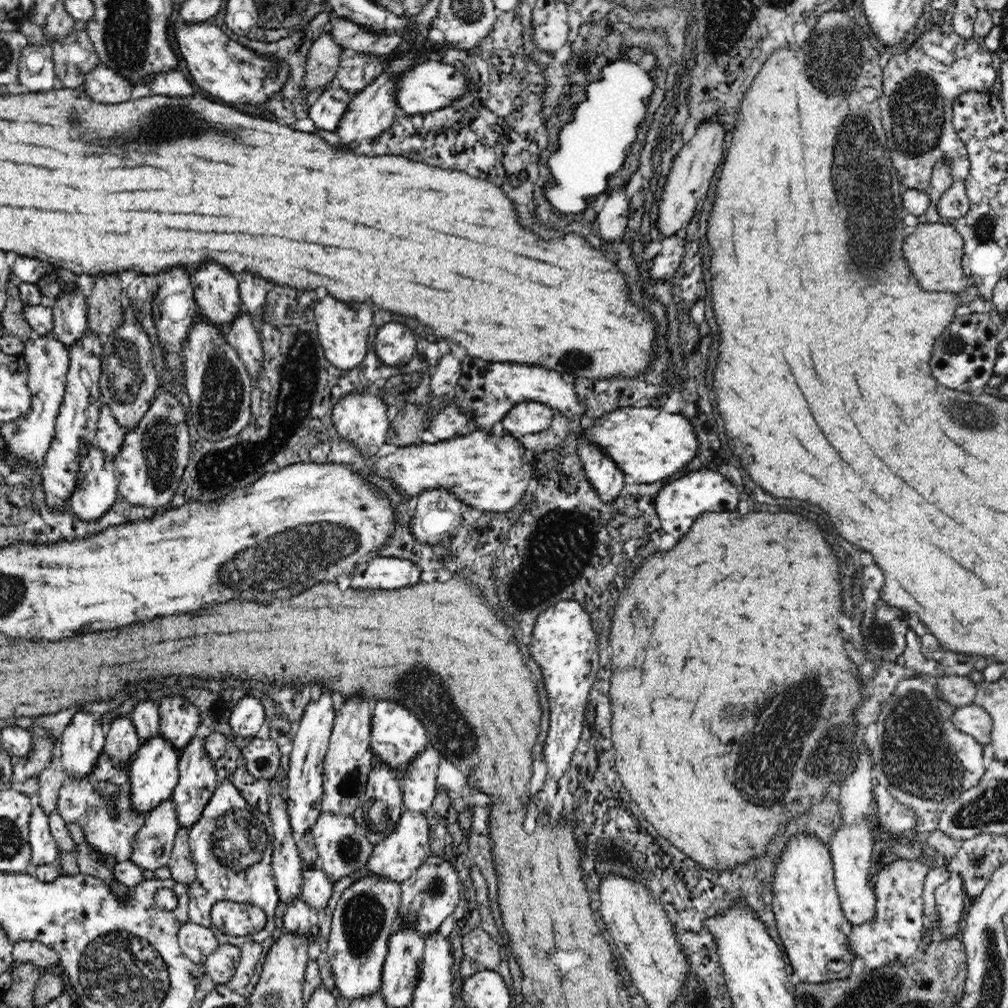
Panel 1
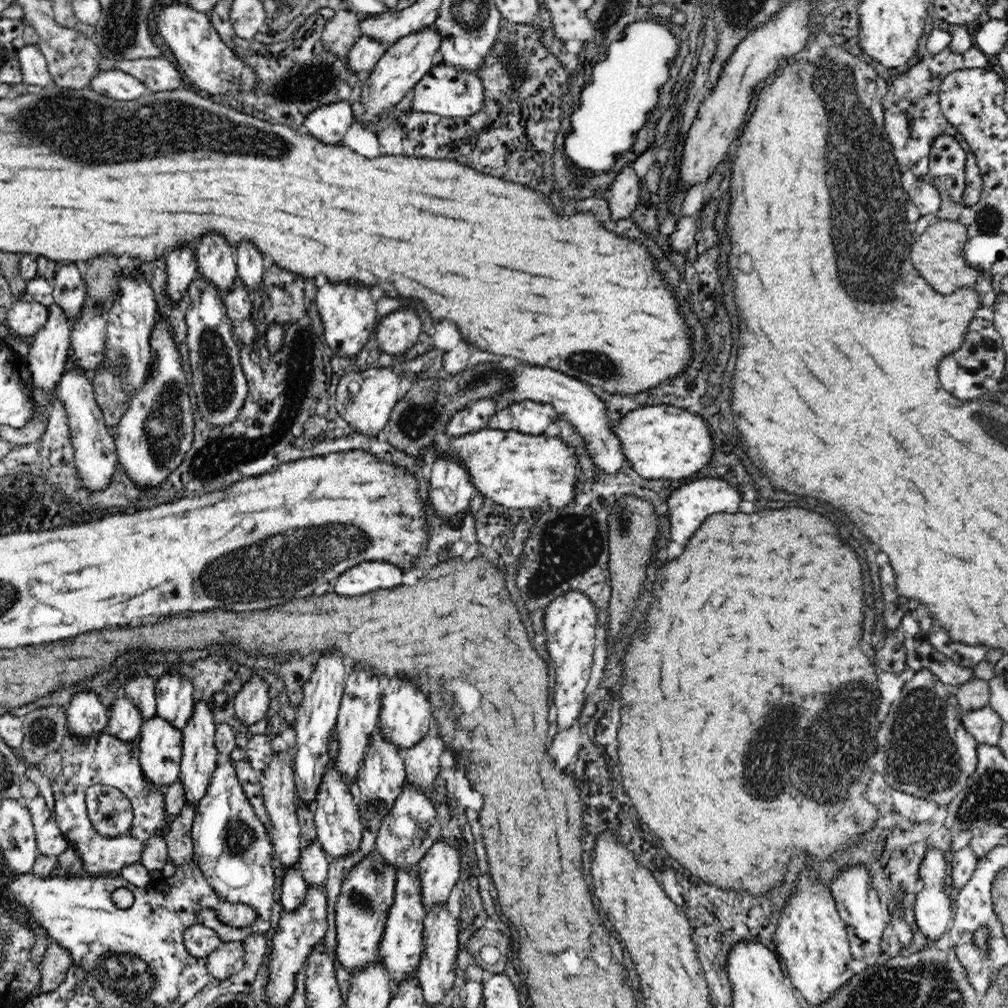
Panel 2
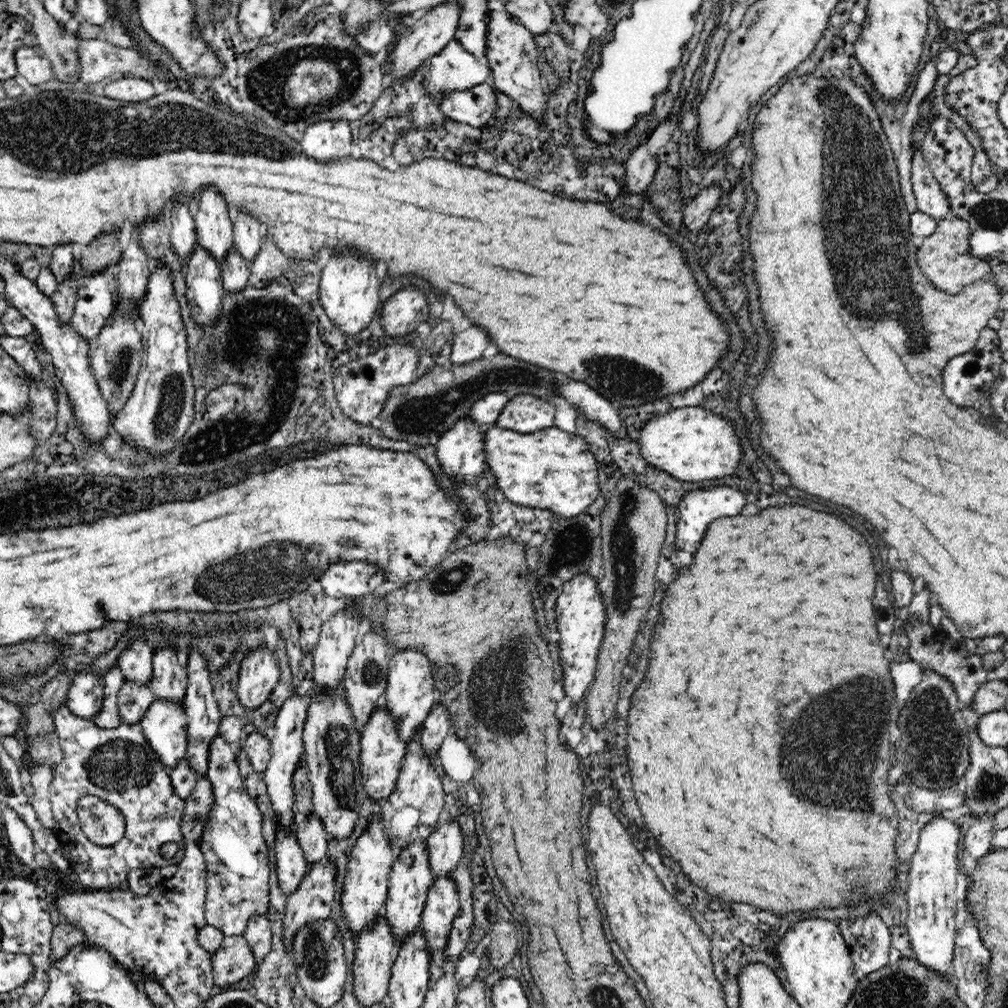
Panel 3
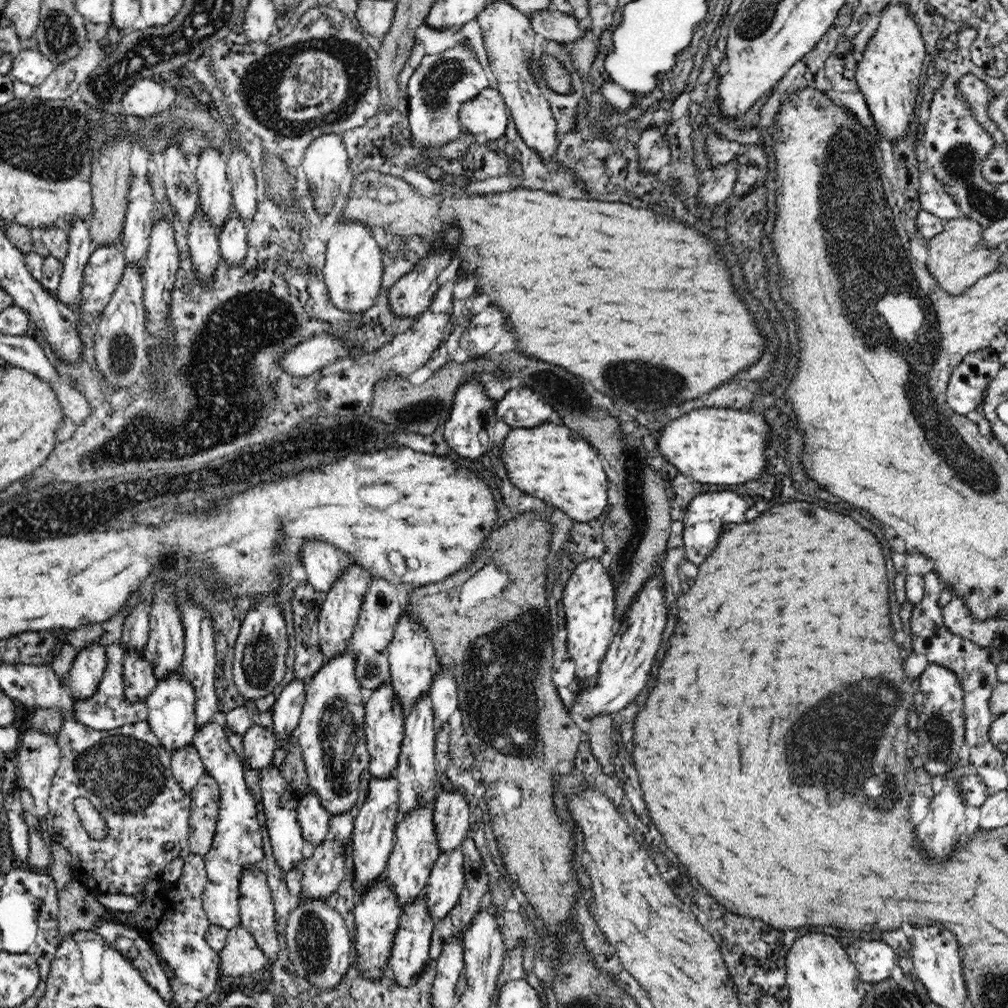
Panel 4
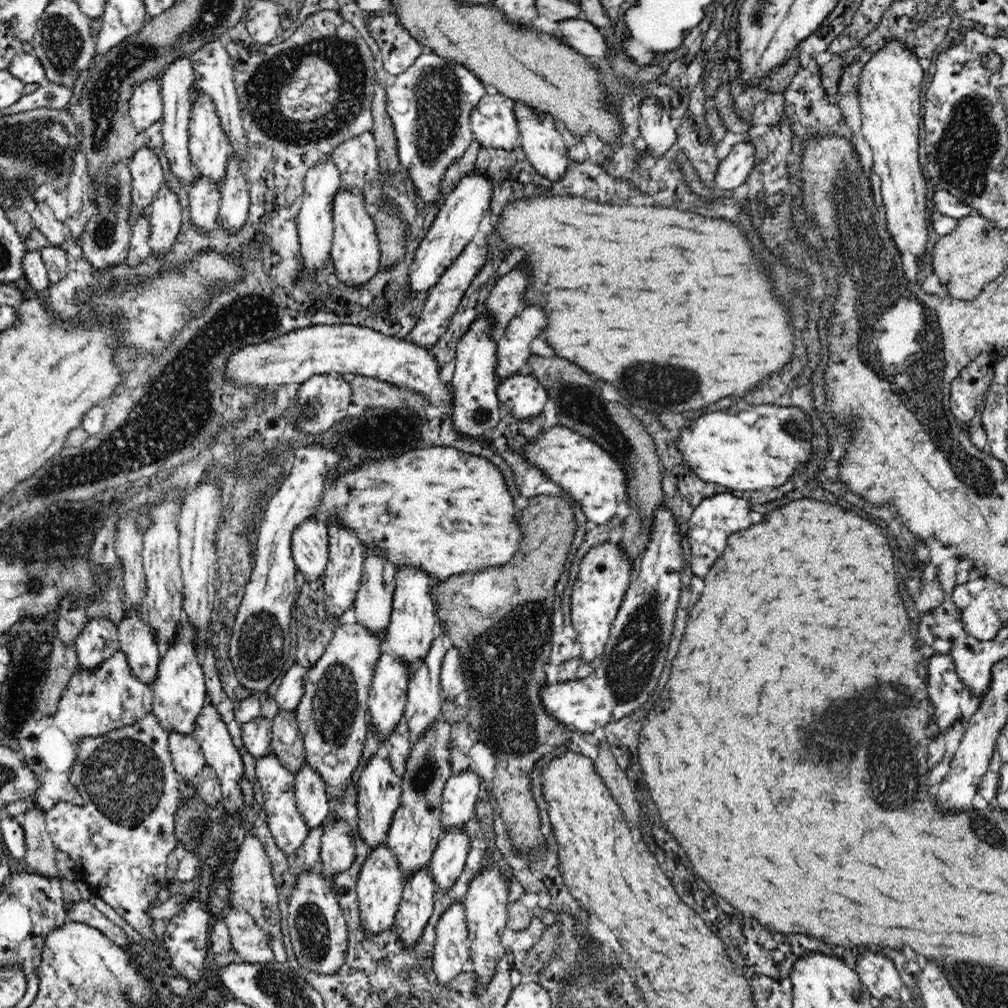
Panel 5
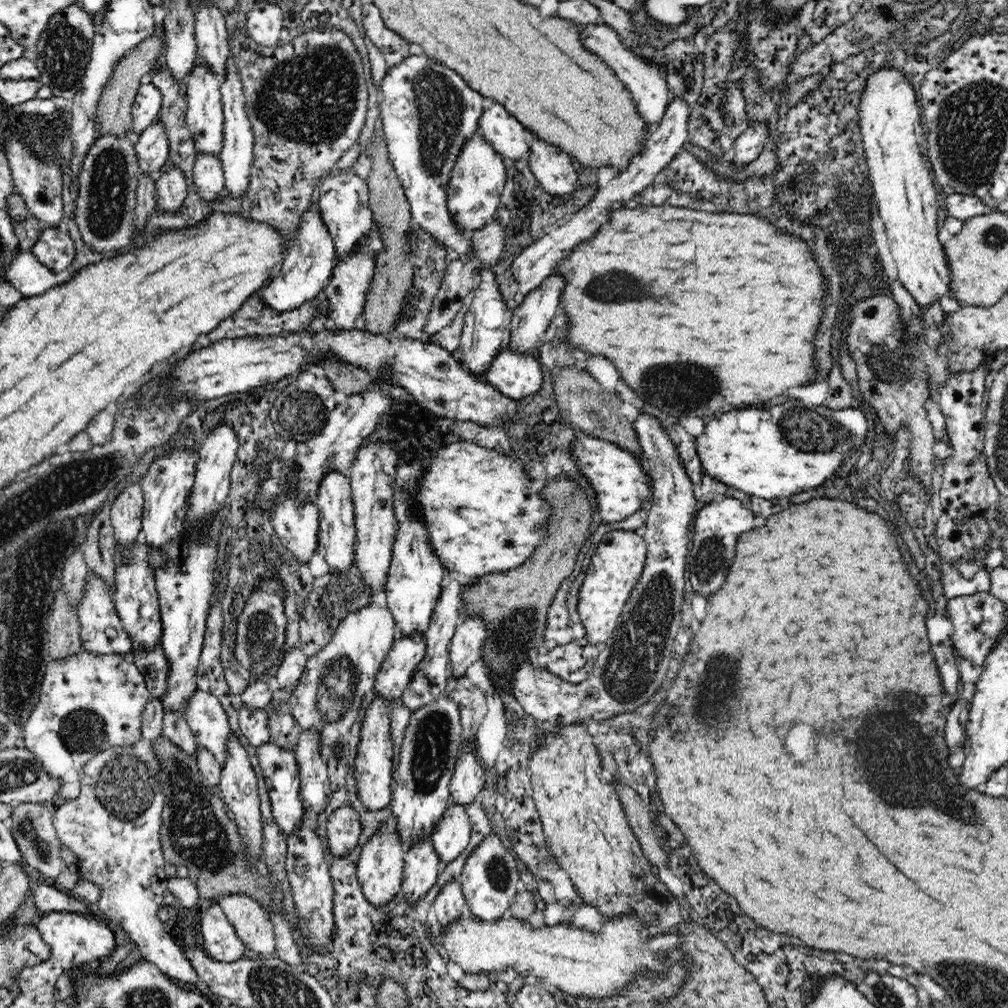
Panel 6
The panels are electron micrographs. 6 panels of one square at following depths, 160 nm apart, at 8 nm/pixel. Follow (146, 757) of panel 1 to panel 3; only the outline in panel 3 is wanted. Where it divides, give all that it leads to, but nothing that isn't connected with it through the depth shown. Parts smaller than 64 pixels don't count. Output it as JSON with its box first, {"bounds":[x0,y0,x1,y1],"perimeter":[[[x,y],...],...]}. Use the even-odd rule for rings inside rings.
{"bounds":[139,698,188,772],"perimeter":[[[155,698],[139,723],[150,747],[171,772],[187,754],[188,721],[183,703]]]}

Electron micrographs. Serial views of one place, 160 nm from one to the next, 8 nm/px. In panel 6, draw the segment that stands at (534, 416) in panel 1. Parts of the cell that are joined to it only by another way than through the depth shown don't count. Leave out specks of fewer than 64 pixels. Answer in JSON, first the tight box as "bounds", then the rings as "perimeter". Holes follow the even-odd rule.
{"bounds":[484,345,544,401],"perimeter":[[[510,345],[501,348],[494,357],[490,366],[486,369],[484,379],[494,385],[502,395],[520,401],[527,394],[534,394],[544,380],[544,369],[538,353],[518,353]]]}

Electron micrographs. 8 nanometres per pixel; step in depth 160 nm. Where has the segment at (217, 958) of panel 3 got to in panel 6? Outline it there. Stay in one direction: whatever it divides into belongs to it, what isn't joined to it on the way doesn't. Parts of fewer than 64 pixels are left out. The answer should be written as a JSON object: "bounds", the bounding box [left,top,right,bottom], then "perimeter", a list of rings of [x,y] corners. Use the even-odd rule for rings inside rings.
{"bounds":[217,893,275,956],"perimeter":[[[238,893],[222,896],[217,901],[248,950],[261,956],[275,952],[274,927],[257,900]]]}

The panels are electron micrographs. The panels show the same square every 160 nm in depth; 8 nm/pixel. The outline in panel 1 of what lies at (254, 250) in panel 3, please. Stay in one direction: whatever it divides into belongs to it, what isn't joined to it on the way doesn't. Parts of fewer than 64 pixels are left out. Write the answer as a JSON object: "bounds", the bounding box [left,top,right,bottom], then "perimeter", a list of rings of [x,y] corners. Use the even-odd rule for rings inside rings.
{"bounds":[238,272,266,322],"perimeter":[[[246,272],[238,274],[238,282],[240,282],[239,295],[243,302],[243,310],[246,310],[252,320],[259,322],[266,304],[266,280],[260,278],[258,274]]]}

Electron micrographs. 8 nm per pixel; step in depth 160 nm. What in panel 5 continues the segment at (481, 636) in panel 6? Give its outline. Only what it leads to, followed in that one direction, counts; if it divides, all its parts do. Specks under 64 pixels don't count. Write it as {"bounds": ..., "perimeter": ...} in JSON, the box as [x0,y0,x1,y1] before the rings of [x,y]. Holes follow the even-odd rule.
{"bounds":[439,645,467,700],"perimeter":[[[449,645],[442,661],[439,677],[442,700],[456,699],[458,694],[466,688],[467,682],[464,680],[464,671],[462,671],[462,655],[458,647]]]}

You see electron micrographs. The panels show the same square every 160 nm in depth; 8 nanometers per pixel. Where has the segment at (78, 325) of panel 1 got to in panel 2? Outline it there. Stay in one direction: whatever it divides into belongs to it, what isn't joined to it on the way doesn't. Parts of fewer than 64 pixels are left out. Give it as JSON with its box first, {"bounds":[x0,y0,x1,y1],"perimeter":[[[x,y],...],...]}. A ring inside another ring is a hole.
{"bounds":[53,263,87,323],"perimeter":[[[62,263],[57,273],[53,276],[54,303],[58,304],[70,322],[74,323],[80,316],[84,306],[84,296],[87,293],[87,286],[76,263]]]}

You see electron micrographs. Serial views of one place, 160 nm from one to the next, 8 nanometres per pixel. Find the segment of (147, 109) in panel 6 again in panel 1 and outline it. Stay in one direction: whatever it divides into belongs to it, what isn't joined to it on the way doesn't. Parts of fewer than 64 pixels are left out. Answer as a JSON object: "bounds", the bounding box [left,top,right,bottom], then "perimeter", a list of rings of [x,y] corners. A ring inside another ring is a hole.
{"bounds":[82,64,139,104],"perimeter":[[[102,64],[86,74],[82,89],[93,101],[104,104],[126,102],[139,93],[126,77]]]}

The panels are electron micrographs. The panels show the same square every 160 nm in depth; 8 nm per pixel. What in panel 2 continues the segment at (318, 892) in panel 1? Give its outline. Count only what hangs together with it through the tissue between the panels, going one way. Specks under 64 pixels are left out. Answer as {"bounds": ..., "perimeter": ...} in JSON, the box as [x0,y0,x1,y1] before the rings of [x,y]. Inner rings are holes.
{"bounds":[297,839,330,888],"perimeter":[[[314,839],[305,847],[301,847],[300,856],[297,862],[298,871],[304,877],[309,888],[324,886],[327,879],[330,858],[322,845]]]}

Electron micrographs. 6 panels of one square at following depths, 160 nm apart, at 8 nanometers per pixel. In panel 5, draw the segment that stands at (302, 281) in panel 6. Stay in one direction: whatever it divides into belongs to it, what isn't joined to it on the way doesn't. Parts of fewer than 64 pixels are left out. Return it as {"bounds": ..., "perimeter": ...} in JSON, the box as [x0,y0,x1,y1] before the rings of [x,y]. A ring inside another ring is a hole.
{"bounds":[297,156,341,272],"perimeter":[[[326,156],[322,162],[310,166],[310,170],[306,172],[302,206],[297,216],[303,272],[314,272],[316,268],[324,266],[324,262],[332,261],[333,198],[340,190],[340,183],[341,174],[331,156]]]}

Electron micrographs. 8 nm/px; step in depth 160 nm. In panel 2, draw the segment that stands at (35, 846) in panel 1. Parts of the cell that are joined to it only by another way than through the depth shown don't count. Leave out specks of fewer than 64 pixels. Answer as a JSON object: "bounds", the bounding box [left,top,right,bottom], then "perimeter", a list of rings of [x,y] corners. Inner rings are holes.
{"bounds":[24,795,68,856],"perimeter":[[[42,795],[24,802],[31,814],[34,825],[36,843],[41,854],[58,856],[68,847],[65,836],[58,828],[55,818],[46,805]]]}

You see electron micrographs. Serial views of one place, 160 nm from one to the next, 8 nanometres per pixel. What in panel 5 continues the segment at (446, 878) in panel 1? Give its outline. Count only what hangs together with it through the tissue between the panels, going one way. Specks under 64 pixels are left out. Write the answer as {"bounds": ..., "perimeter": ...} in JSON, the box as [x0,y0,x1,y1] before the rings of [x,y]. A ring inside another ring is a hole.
{"bounds":[441,768,482,830],"perimeter":[[[470,768],[452,775],[442,791],[441,821],[443,830],[462,828],[465,822],[476,815],[474,806],[478,800],[478,791],[481,789],[482,778]]]}

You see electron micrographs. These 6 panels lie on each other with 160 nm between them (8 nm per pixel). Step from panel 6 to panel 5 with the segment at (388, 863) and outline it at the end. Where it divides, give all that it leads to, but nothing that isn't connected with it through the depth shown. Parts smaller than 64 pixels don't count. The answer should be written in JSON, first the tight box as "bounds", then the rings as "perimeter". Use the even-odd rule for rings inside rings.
{"bounds":[357,843,405,936],"perimeter":[[[382,843],[369,852],[362,863],[357,880],[357,901],[362,931],[369,936],[376,936],[378,932],[389,934],[390,927],[396,923],[395,914],[403,895],[405,881],[398,859],[387,843]]]}

